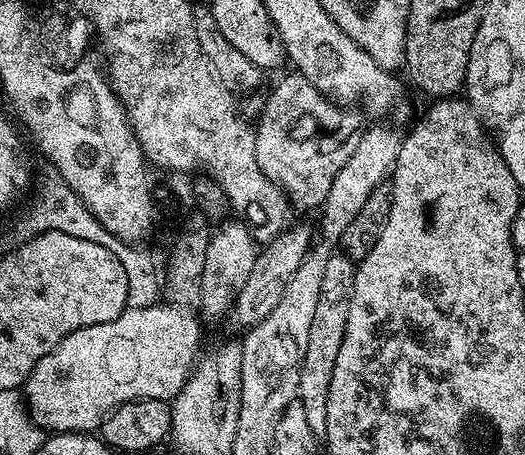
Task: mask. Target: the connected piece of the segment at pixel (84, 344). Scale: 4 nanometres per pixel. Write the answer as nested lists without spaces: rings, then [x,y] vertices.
[[[159,301],[147,309],[126,307],[115,321],[80,327],[63,337],[34,365],[23,384],[23,399],[33,422],[42,429],[50,427],[48,430],[53,433],[93,433],[100,428],[109,412],[133,399],[176,399],[202,350],[201,323],[197,320],[198,312],[194,311],[188,306],[168,301]]]

